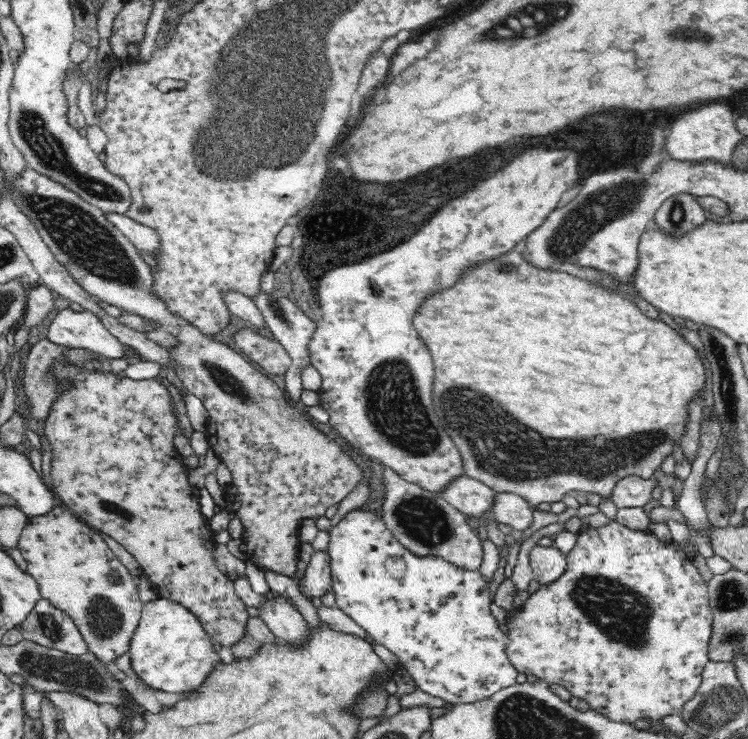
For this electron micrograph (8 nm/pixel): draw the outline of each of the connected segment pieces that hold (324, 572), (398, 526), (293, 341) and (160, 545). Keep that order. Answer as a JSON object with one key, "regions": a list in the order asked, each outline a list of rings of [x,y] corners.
{"regions":[[[[314,551],[302,577],[297,578],[300,592],[308,600],[322,598],[332,586],[330,555],[327,551]]],[[[392,468],[382,469],[384,499],[380,503],[382,503],[386,527],[394,533],[394,537],[418,556],[441,556],[442,559],[460,568],[478,571],[484,556],[482,541],[466,523],[466,515],[452,504],[448,504],[442,494],[406,482]]],[[[262,292],[259,296],[254,296],[252,300],[254,300],[254,303],[256,303],[262,315],[264,315],[264,320],[270,332],[272,332],[272,336],[285,348],[291,359],[291,366],[284,373],[285,391],[290,395],[290,399],[300,403],[301,394],[304,390],[301,379],[302,370],[306,366],[312,365],[309,347],[310,340],[313,340],[314,330],[316,330],[316,322],[306,316],[300,307],[294,306],[294,303],[286,296],[280,297],[276,293],[266,294]]],[[[58,363],[53,376],[70,383],[70,388],[54,400],[52,411],[45,420],[45,436],[52,444],[52,491],[80,518],[94,529],[108,534],[136,556],[138,564],[156,585],[160,597],[181,604],[192,612],[214,642],[231,648],[246,634],[249,614],[246,604],[236,594],[234,581],[215,563],[214,534],[200,511],[199,493],[188,484],[188,469],[172,440],[179,431],[178,419],[173,414],[172,397],[156,379],[118,379],[106,371],[66,367]]]]}

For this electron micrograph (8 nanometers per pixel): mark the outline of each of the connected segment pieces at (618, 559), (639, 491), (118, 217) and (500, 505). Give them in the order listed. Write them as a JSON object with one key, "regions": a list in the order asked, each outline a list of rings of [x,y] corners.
{"regions":[[[[611,521],[608,526],[588,532],[581,530],[580,536],[573,549],[567,554],[566,572],[558,580],[550,584],[542,584],[538,591],[526,599],[520,610],[512,611],[508,626],[509,642],[507,655],[510,663],[514,664],[518,673],[524,673],[529,678],[545,678],[550,684],[563,686],[572,697],[586,699],[594,711],[609,716],[615,721],[636,722],[638,719],[652,719],[660,721],[669,714],[681,712],[686,704],[698,691],[702,684],[702,672],[708,659],[708,644],[713,630],[713,613],[709,605],[707,583],[699,570],[694,566],[692,556],[684,552],[677,545],[660,542],[658,538],[650,538],[642,532],[620,525],[618,521]]],[[[624,476],[616,482],[612,490],[614,504],[618,508],[643,507],[652,500],[652,490],[658,486],[658,479],[652,477],[646,480],[639,476]]],[[[106,213],[106,220],[122,231],[139,250],[148,254],[158,252],[158,238],[152,228],[126,217],[125,214]]],[[[498,492],[492,511],[498,522],[508,524],[513,530],[524,531],[532,524],[533,508],[521,496]]]]}

